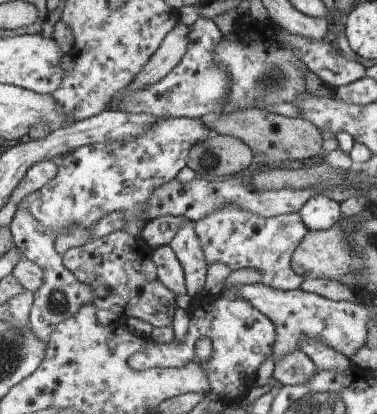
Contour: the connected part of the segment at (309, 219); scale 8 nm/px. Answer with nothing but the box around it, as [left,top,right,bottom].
[298,194,342,231]

